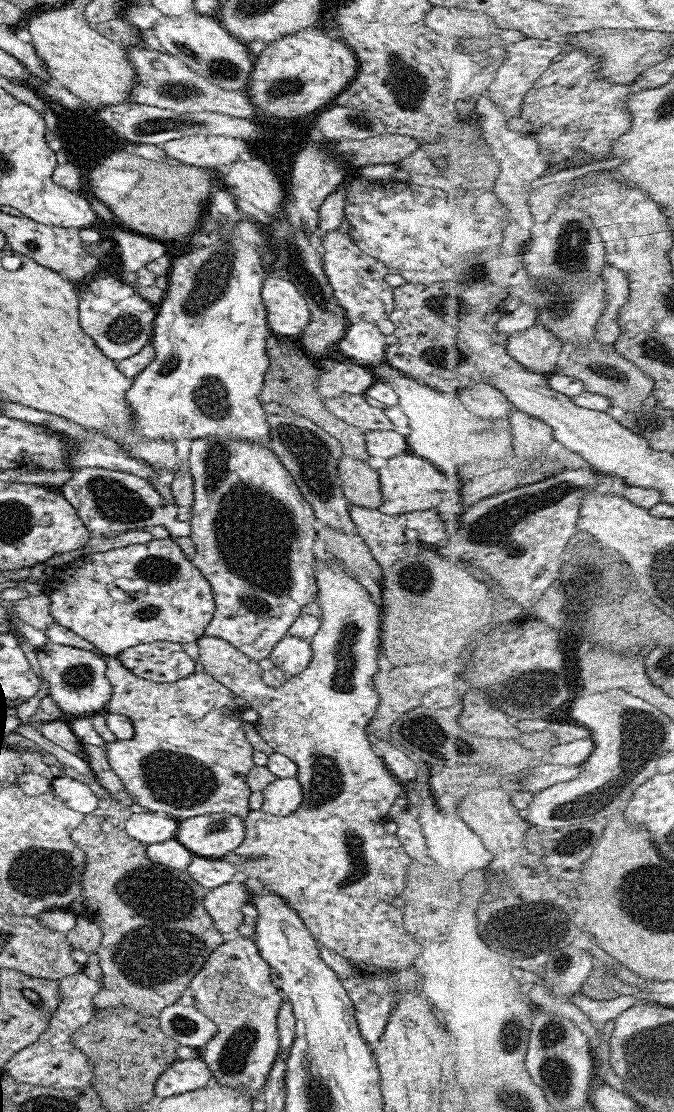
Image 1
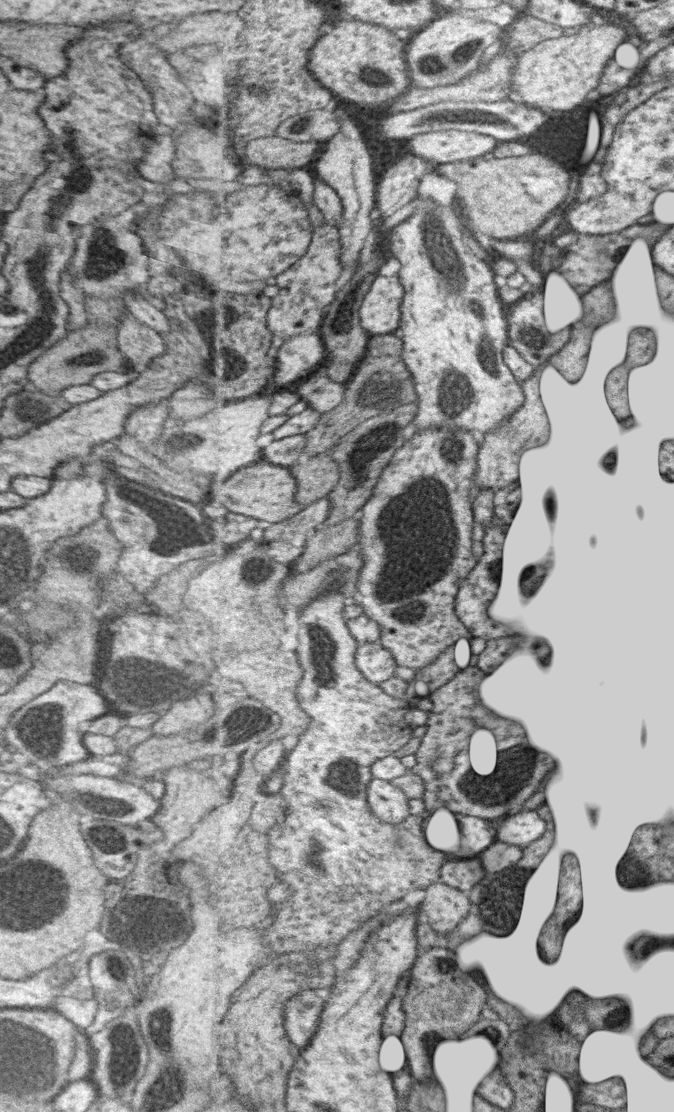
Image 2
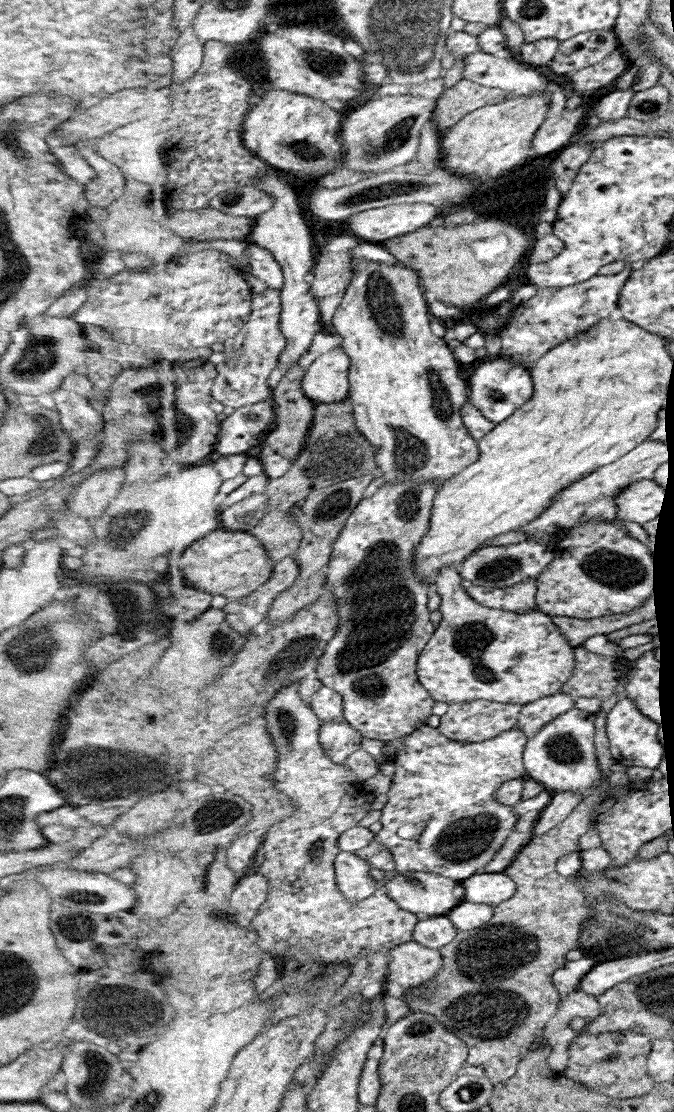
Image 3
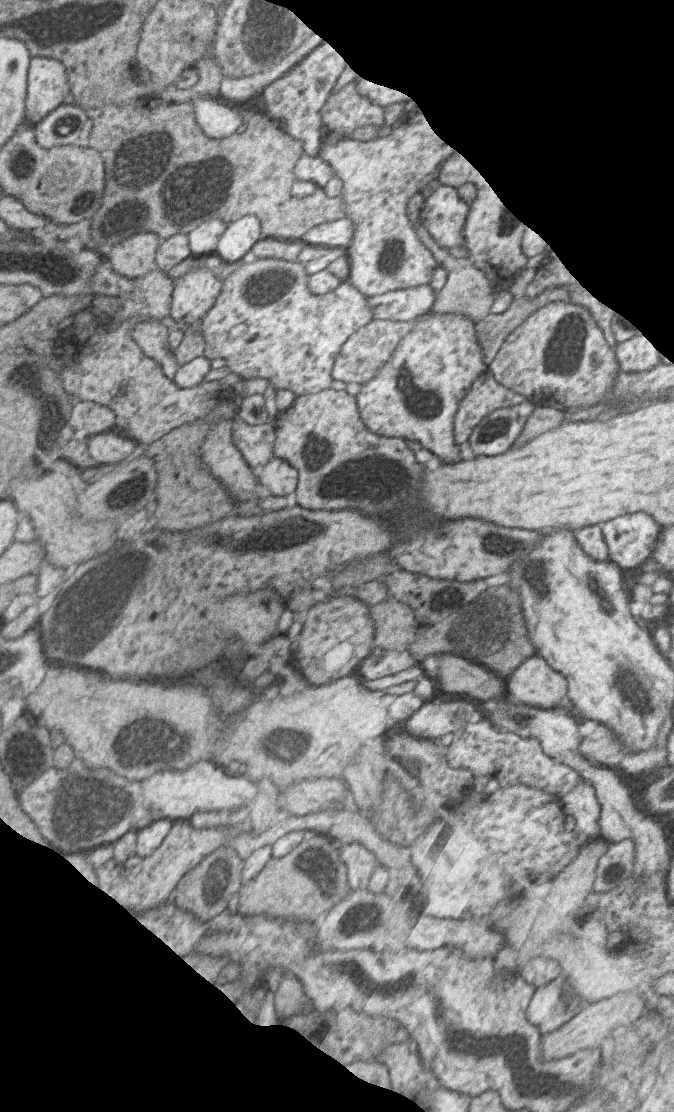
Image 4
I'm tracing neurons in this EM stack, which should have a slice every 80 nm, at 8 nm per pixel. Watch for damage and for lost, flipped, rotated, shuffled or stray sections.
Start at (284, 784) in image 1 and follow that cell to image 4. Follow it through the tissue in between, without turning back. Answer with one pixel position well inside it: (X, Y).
(152, 337)

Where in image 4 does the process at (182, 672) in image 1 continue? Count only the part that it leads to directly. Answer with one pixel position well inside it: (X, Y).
(369, 347)

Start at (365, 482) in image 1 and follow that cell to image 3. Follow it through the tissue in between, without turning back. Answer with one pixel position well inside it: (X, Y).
(280, 532)

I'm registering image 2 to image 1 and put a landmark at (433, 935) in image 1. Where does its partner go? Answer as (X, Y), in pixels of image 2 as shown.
(234, 926)

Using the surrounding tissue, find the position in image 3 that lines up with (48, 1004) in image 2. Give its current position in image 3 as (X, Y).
(20, 1093)

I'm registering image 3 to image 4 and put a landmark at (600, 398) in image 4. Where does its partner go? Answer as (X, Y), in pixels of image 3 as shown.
(588, 504)

